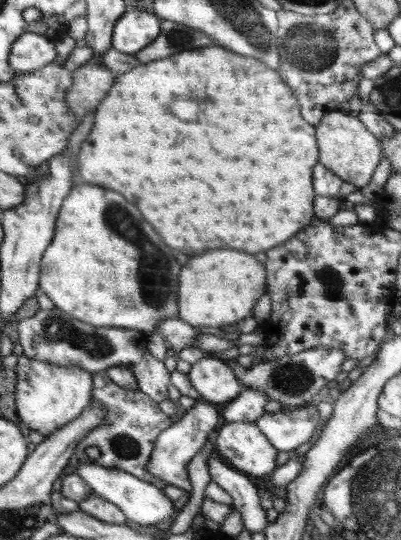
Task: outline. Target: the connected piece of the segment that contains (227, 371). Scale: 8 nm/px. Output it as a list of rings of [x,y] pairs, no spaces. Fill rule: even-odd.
[[[214,355],[201,358],[191,366],[189,381],[199,392],[200,401],[229,403],[243,392],[232,367]]]

